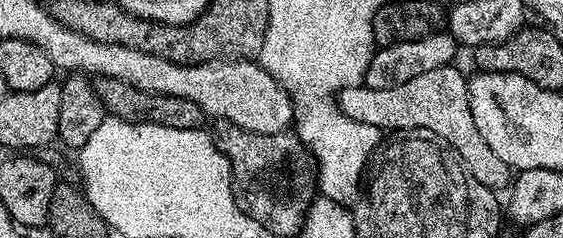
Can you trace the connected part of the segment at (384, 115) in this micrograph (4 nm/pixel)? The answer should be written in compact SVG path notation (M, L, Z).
M454 64L445 67L437 67L437 71L428 71L426 75L417 75L417 79L409 79L409 83L401 83L401 87L384 87L384 89L370 89L368 85L350 85L348 89L343 89L337 95L337 104L340 113L344 113L349 119L360 121L366 125L377 127L380 131L394 131L397 129L424 129L433 131L453 147L455 154L461 159L463 168L477 183L489 187L492 191L506 190L513 177L511 166L506 165L501 158L481 139L477 131L477 123L473 123L473 115L469 107L469 91L467 90L468 78L463 77L459 69L455 69Z

